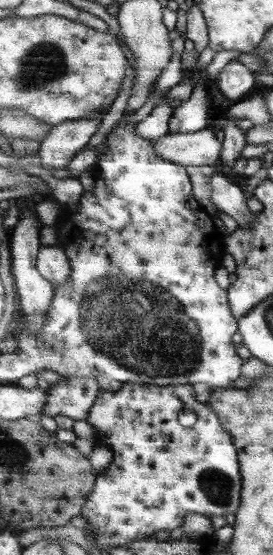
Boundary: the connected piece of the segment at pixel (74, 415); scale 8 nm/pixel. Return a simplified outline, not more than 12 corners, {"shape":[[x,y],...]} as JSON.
{"shape":[[95,377],[45,385],[48,403],[32,421],[87,420],[102,388]]}

